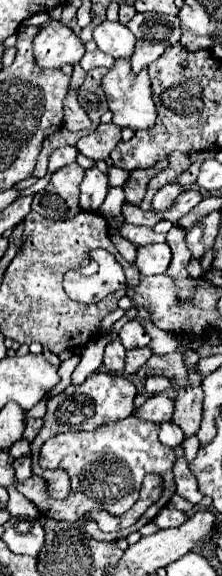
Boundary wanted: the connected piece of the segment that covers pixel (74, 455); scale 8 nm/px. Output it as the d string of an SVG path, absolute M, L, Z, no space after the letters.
M130 415L116 423L100 425L94 431L60 433L42 445L40 467L42 469L66 469L70 475L70 481L72 481L70 497L66 501L54 501L52 497L48 497L46 481L42 477L32 477L32 483L30 483L30 479L24 483L16 483L16 487L26 499L30 499L40 509L40 513L44 517L78 523L84 519L84 515L90 509L106 509L112 515L126 513L140 499L140 487L142 487L144 477L148 473L156 473L162 477L162 485L164 485L160 499L156 503L152 503L146 509L146 513L138 519L138 523L134 523L126 531L102 533L96 523L84 519L86 533L90 537L94 537L96 541L116 541L120 537L128 537L132 531L138 531L146 523L154 521L154 517L160 513L160 509L164 509L164 505L168 505L170 497L174 495L172 467L176 463L176 455L174 455L172 447L160 443L158 429L160 429L160 425Z

